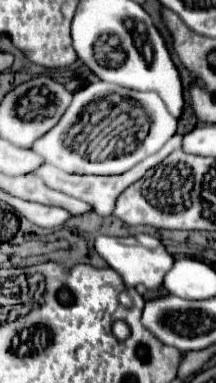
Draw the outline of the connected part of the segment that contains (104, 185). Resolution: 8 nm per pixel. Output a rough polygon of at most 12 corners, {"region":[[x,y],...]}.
{"region":[[181,136],[119,176],[79,176],[43,164],[49,188],[111,216],[119,194],[181,148]]}

